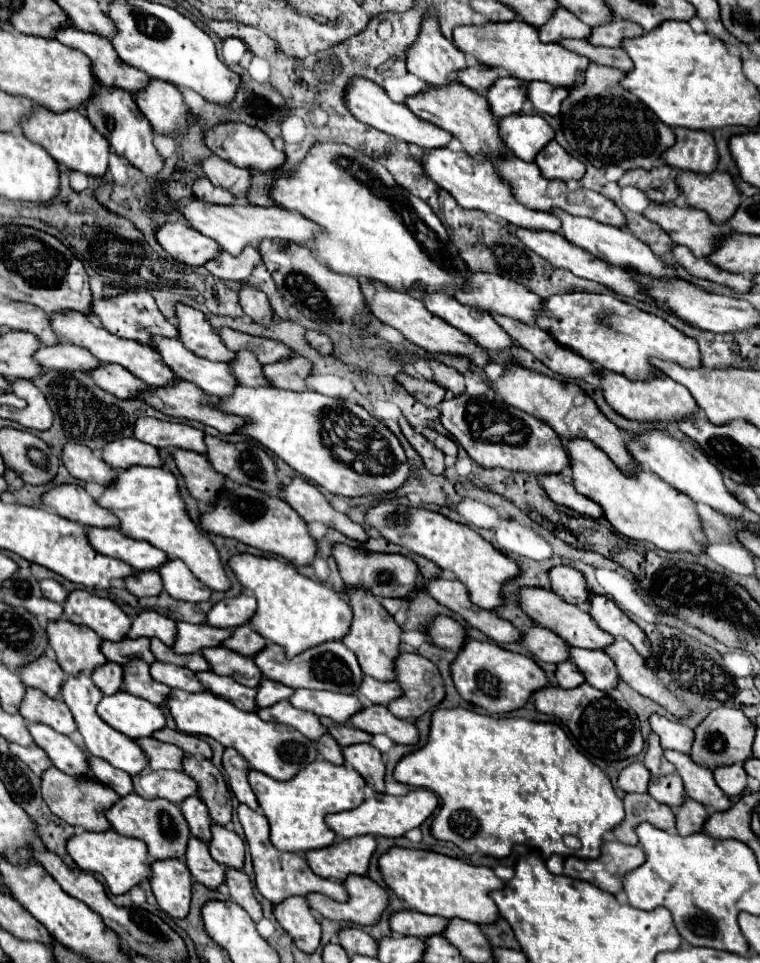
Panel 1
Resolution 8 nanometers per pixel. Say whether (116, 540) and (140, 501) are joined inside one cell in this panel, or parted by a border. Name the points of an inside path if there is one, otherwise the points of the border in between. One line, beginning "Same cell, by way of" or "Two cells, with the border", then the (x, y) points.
Two cells, with the border (119, 528), (124, 535), (129, 535), (132, 539), (148, 542), (150, 545), (158, 547), (158, 549), (161, 549), (168, 555), (169, 559)

